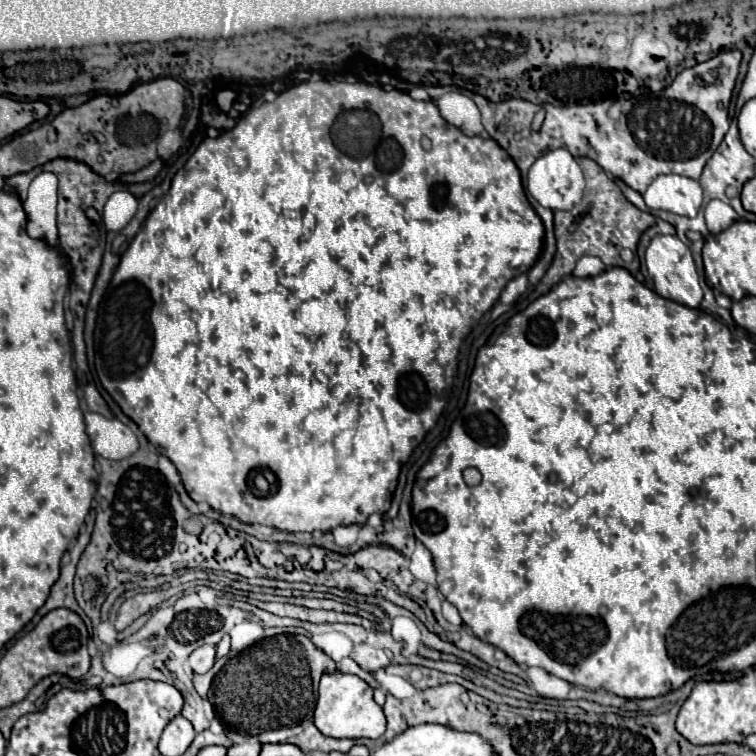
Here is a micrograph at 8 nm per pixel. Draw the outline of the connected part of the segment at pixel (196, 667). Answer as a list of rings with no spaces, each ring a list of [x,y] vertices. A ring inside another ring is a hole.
[[[201,645],[189,657],[191,669],[195,673],[207,673],[213,667],[213,663],[215,663],[215,653],[217,653],[217,647],[215,645]]]

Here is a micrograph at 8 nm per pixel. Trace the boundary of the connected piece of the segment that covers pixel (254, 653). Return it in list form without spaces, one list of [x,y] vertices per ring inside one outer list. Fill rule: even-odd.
[[[277,635],[263,639],[231,657],[211,685],[213,707],[229,731],[259,735],[269,729],[291,727],[313,717],[317,685],[323,673],[333,673],[335,661],[305,635]]]

